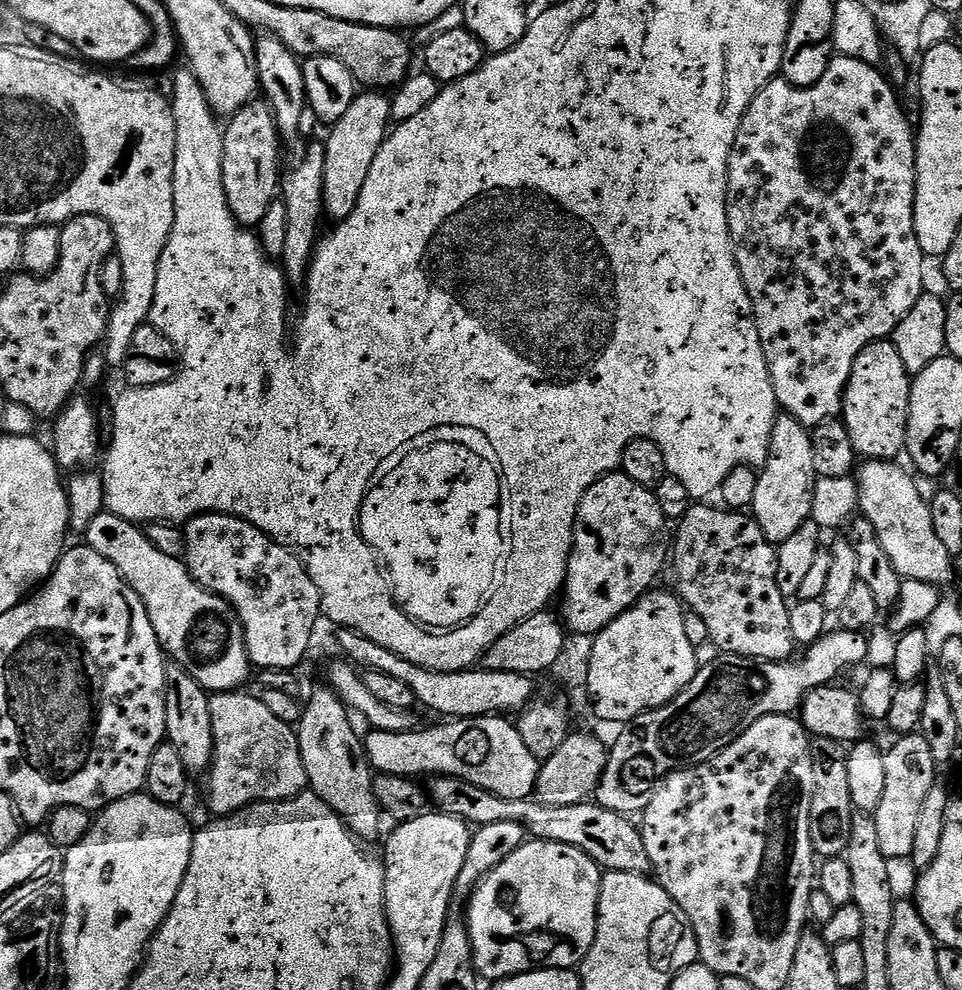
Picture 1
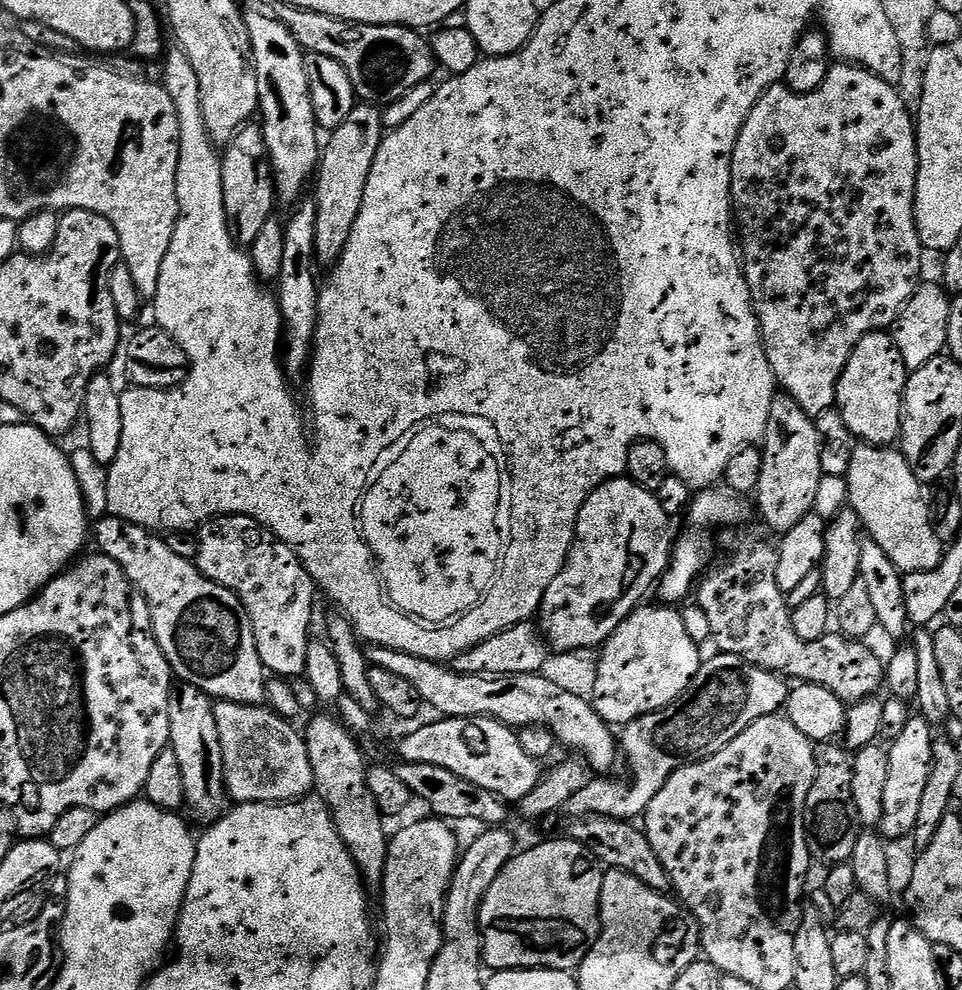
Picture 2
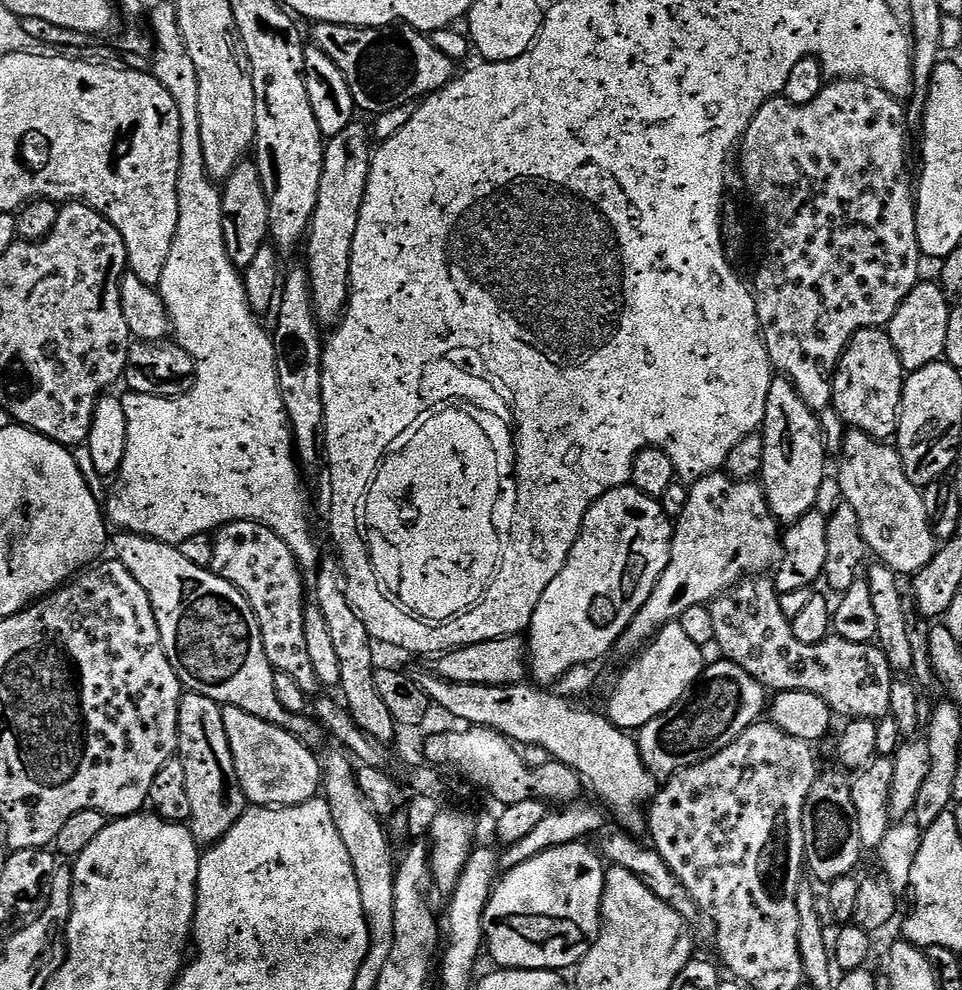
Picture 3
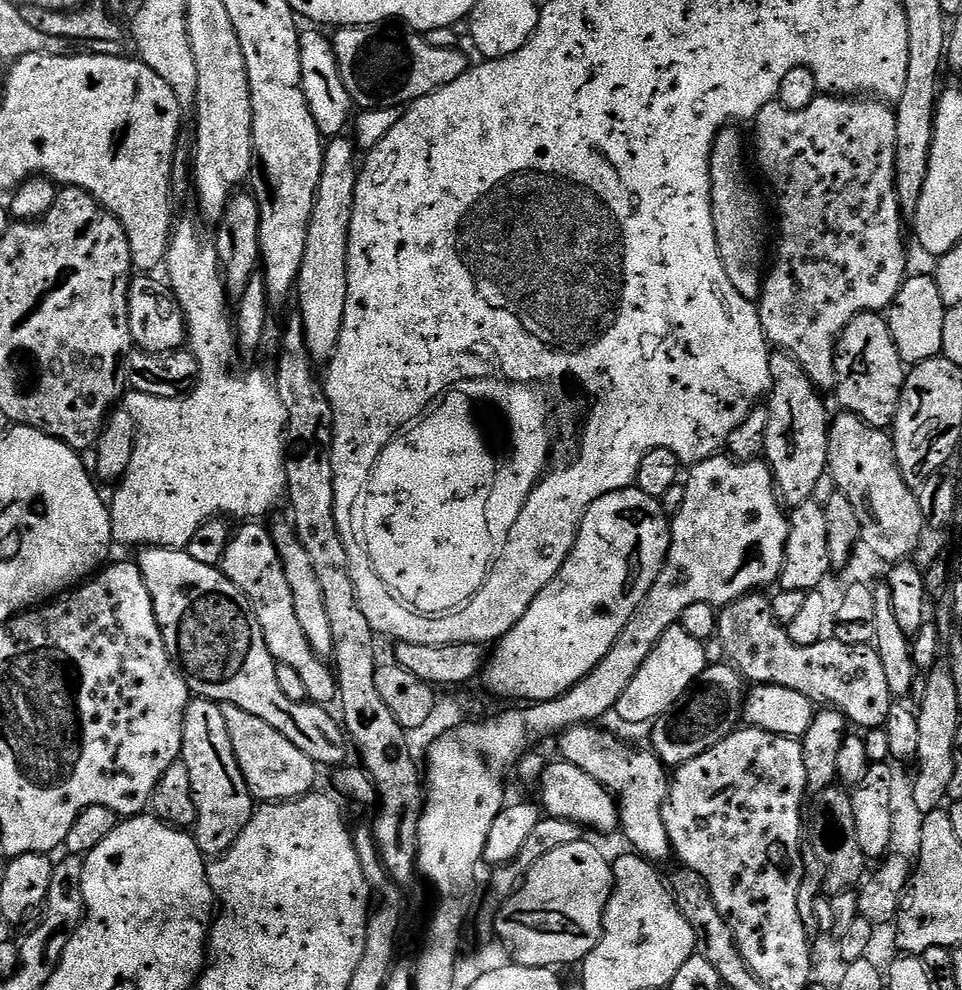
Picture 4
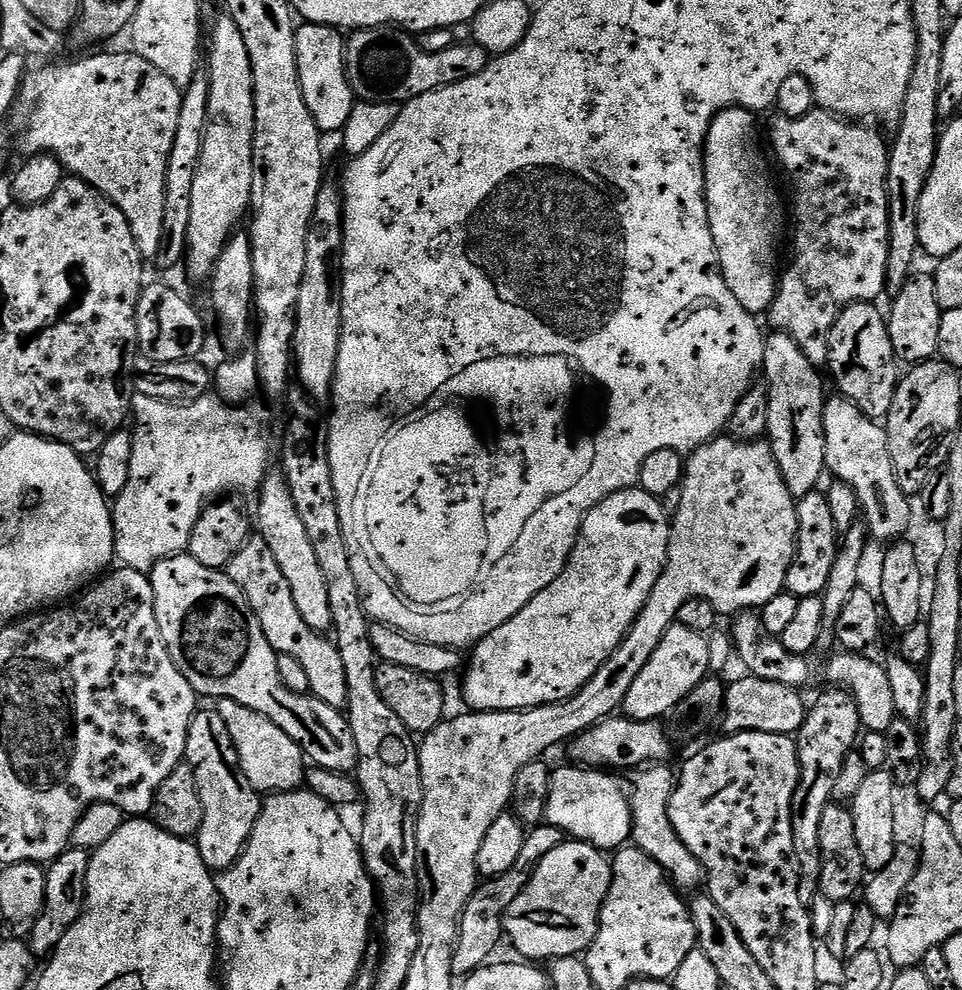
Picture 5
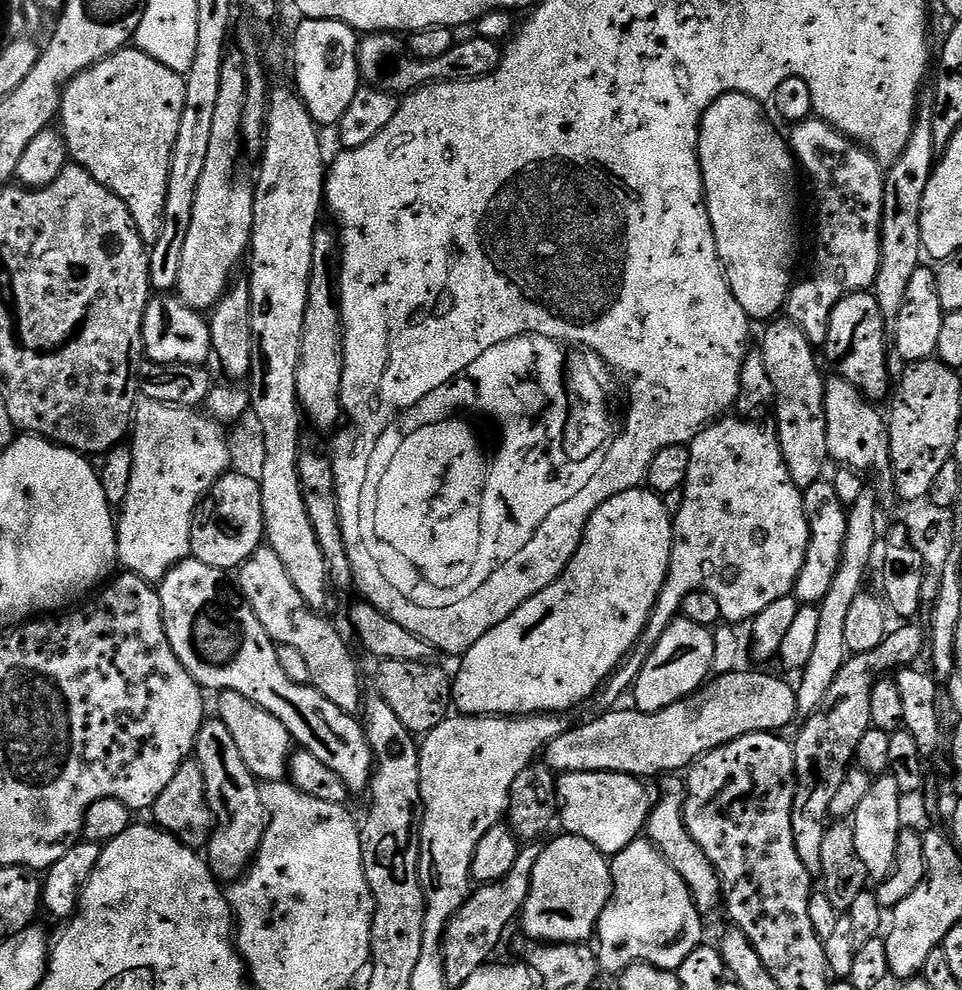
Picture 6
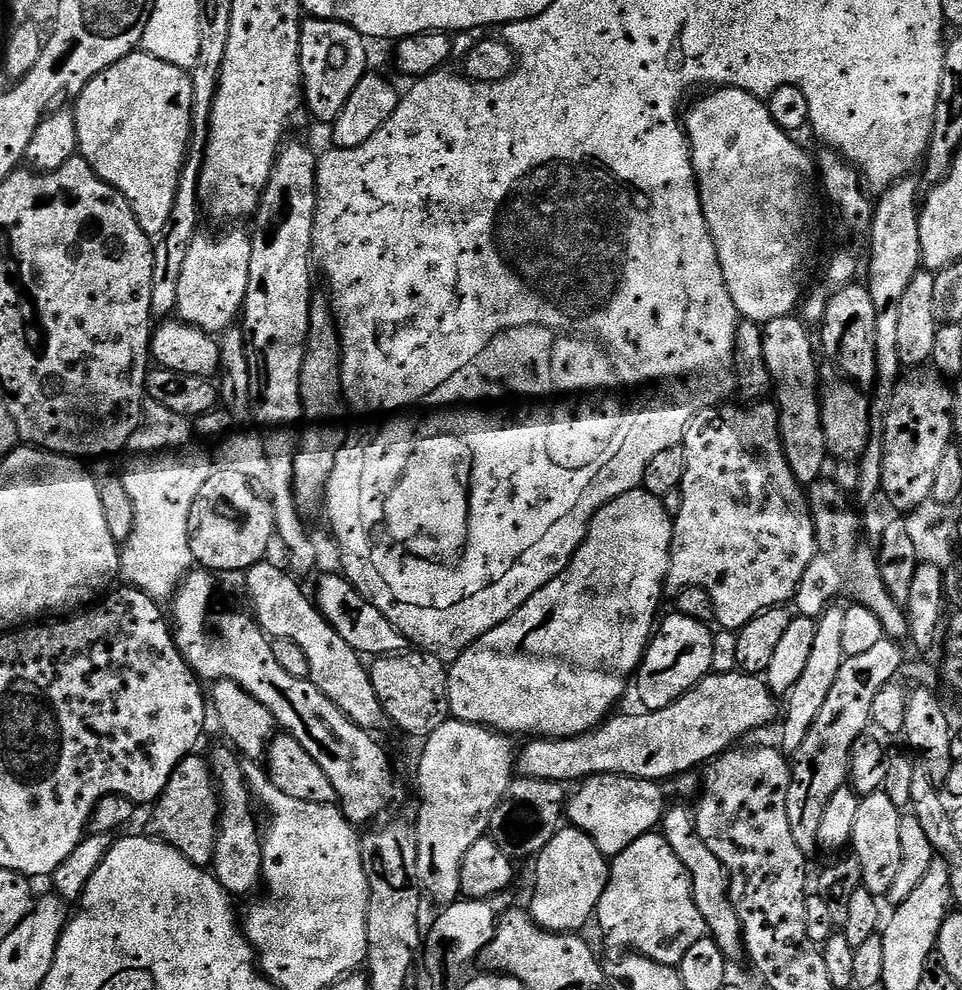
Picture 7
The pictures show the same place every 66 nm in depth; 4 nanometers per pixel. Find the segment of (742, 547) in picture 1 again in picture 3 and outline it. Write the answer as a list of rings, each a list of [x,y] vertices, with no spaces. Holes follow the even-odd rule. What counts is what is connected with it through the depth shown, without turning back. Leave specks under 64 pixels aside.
[[[746,578],[718,596],[708,609],[714,640],[722,648],[724,658],[742,666],[765,689],[818,694],[837,717],[879,721],[891,713],[894,673],[883,648],[875,643],[846,642],[835,634],[817,644],[800,642],[793,634],[789,617],[782,614],[773,579]]]

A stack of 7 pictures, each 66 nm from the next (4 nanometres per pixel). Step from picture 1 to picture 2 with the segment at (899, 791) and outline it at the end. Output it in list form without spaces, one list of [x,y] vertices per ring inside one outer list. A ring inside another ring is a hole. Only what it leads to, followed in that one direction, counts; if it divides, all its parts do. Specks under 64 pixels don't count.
[[[913,715],[913,720],[904,724],[904,729],[896,736],[892,745],[887,745],[888,765],[886,766],[886,794],[878,806],[880,828],[885,841],[900,840],[911,837],[918,822],[918,805],[926,790],[926,782],[932,769],[932,745],[934,743],[933,725],[924,721],[923,716]]]

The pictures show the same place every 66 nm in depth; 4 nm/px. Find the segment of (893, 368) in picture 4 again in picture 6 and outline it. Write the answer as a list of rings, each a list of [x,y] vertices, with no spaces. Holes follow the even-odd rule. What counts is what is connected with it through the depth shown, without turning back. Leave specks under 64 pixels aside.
[[[871,291],[855,292],[842,298],[842,302],[834,306],[830,314],[826,342],[822,345],[823,355],[825,352],[829,362],[836,367],[833,368],[835,375],[850,382],[850,386],[857,388],[873,402],[880,402],[880,399],[884,395],[887,397],[890,392],[890,384],[888,388],[890,332],[884,327],[886,327],[884,315]]]

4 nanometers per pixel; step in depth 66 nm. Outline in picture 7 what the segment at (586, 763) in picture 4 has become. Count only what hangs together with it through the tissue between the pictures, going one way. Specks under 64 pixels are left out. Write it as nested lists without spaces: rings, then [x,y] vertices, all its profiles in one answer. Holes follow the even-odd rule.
[[[676,804],[667,809],[662,821],[662,834],[666,842],[670,842],[670,850],[678,854],[682,866],[686,866],[688,877],[692,880],[692,893],[694,902],[698,906],[698,914],[702,914],[704,926],[710,939],[722,950],[722,954],[730,962],[744,960],[746,947],[744,944],[744,930],[740,925],[740,919],[736,913],[736,907],[732,905],[732,891],[728,872],[718,862],[718,857],[710,851],[710,846],[702,842],[702,838],[696,829],[696,817],[691,807],[684,804]]]

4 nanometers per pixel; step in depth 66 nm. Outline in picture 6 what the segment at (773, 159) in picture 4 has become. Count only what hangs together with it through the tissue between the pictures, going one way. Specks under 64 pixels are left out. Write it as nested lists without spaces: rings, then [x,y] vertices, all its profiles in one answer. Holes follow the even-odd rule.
[[[819,118],[801,120],[791,129],[790,147],[796,158],[799,171],[808,175],[812,183],[812,196],[816,199],[816,253],[812,256],[812,277],[797,279],[788,294],[787,319],[797,324],[813,346],[826,342],[830,314],[842,298],[855,292],[867,292],[878,278],[880,261],[880,235],[882,234],[882,202],[884,201],[885,169],[881,161],[866,148],[843,132],[832,128]]]

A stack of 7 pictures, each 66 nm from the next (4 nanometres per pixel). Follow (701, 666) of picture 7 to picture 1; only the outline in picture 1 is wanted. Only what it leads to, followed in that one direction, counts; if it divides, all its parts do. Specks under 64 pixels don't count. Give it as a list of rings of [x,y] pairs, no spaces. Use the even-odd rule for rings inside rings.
[[[649,590],[636,601],[632,607],[626,609],[610,626],[595,633],[593,653],[590,654],[589,680],[586,696],[592,699],[592,708],[600,720],[609,720],[615,726],[623,726],[643,712],[650,712],[653,708],[661,708],[676,697],[690,682],[696,663],[692,657],[693,648],[686,638],[685,605],[679,596],[668,592]]]

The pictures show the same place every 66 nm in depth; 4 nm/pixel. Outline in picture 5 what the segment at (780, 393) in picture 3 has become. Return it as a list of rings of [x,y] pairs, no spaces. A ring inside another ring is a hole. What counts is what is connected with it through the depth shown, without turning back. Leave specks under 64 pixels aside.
[[[773,331],[764,342],[764,362],[762,376],[768,386],[770,398],[770,422],[766,433],[767,443],[772,445],[772,453],[778,462],[778,470],[782,470],[782,478],[790,490],[790,494],[797,498],[817,491],[819,482],[826,476],[824,459],[826,458],[826,434],[824,433],[824,380],[820,377],[821,369],[806,358],[802,346],[794,342],[784,332]]]

